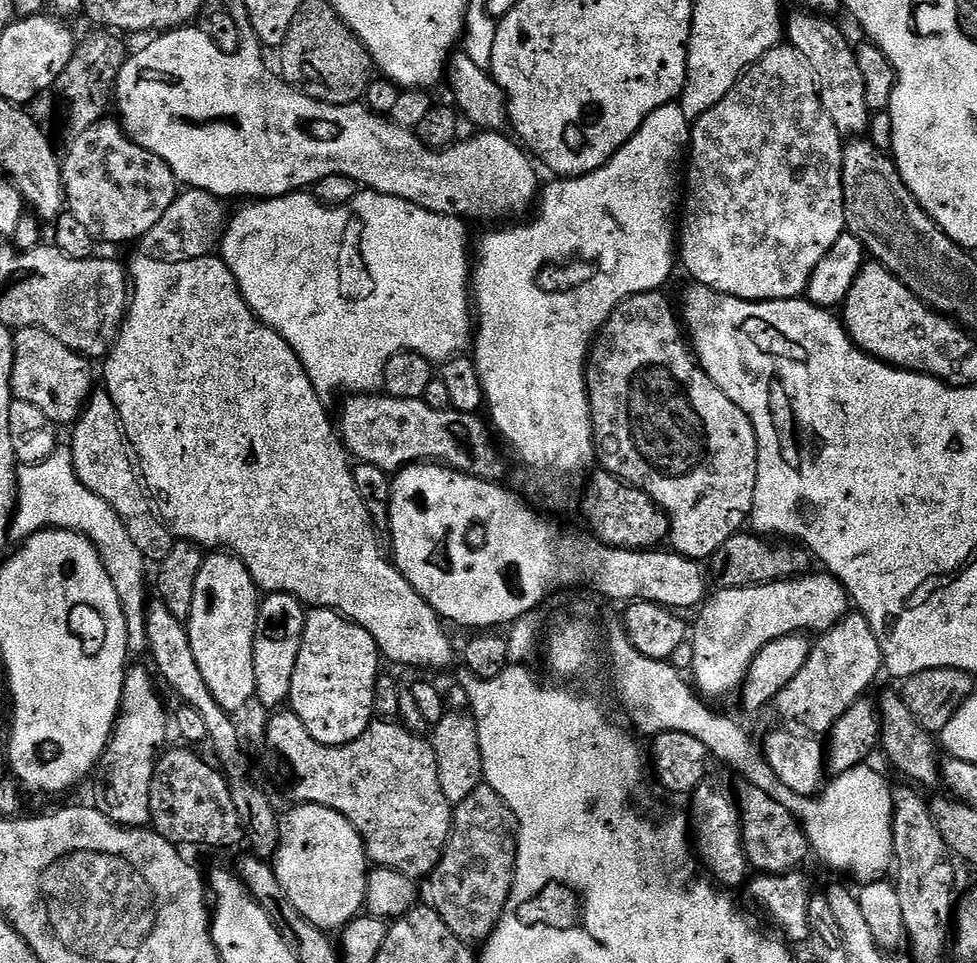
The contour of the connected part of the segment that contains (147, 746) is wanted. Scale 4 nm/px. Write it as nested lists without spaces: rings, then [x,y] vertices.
[[[132,666],[125,671],[120,715],[116,717],[116,726],[94,773],[94,780],[100,783],[99,803],[104,815],[125,827],[151,825],[150,786],[154,782],[156,761],[169,743],[170,712],[164,709],[164,700],[156,689],[153,669],[148,668]]]

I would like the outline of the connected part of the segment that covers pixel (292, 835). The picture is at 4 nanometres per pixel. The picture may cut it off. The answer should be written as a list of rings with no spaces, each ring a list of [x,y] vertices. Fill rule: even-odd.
[[[321,804],[295,805],[297,808],[287,817],[283,817],[280,826],[280,844],[276,847],[274,867],[276,877],[282,890],[290,898],[290,902],[314,926],[325,930],[343,929],[345,924],[355,920],[365,911],[366,886],[370,861],[364,849],[364,840],[358,830],[338,810],[327,808]]]

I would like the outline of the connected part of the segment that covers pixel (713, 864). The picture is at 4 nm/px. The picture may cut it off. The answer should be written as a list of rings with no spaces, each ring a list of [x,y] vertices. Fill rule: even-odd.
[[[709,778],[697,786],[696,791],[691,793],[690,800],[692,800],[690,824],[694,829],[694,848],[698,853],[699,863],[705,869],[708,867],[707,871],[713,877],[716,875],[715,879],[725,889],[736,890],[740,883],[743,885],[749,879],[750,865],[744,849],[744,831],[740,825],[738,800],[733,789],[731,792],[722,781]]]

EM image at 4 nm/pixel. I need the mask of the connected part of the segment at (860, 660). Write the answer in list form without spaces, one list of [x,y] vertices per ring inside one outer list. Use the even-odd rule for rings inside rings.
[[[849,611],[834,627],[819,633],[810,658],[806,658],[806,666],[798,670],[794,682],[790,682],[786,690],[776,695],[774,708],[788,720],[800,720],[799,727],[809,733],[827,734],[838,718],[867,693],[864,691],[875,682],[883,668],[884,655],[870,622],[863,612]]]

